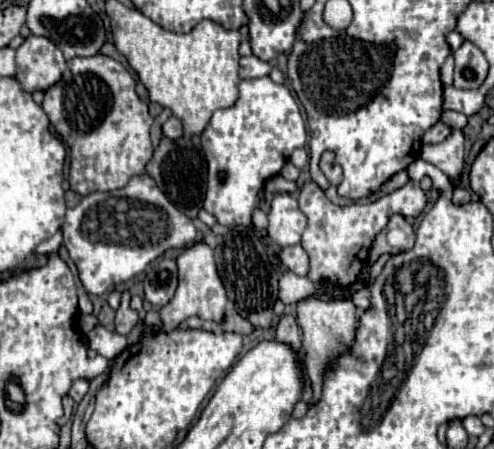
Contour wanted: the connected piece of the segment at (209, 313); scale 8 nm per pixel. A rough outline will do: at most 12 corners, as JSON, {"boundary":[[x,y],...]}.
{"boundary":[[212,250],[178,256],[178,288],[160,332],[188,316],[222,322],[228,298]]}

